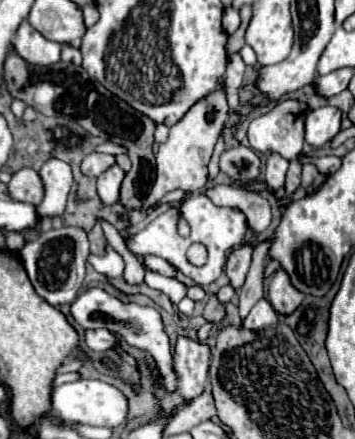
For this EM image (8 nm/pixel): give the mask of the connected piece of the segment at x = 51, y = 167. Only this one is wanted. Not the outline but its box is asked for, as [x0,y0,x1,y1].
[21,159,73,241]

